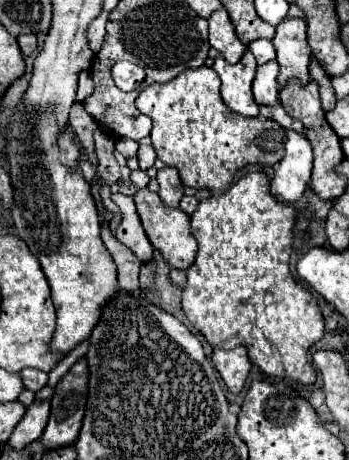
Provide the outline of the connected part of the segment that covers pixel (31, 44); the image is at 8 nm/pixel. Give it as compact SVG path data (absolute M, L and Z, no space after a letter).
M23 34L23 36L17 38L17 42L19 42L23 56L29 56L37 48L37 36L35 34Z

